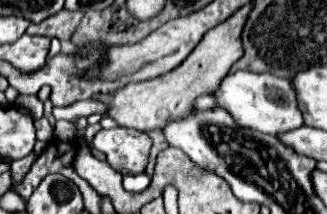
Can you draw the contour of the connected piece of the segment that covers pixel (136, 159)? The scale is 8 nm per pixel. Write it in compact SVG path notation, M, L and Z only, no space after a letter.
M118 126L110 130L100 130L94 136L92 146L106 154L116 172L142 174L148 164L152 138L146 132Z

